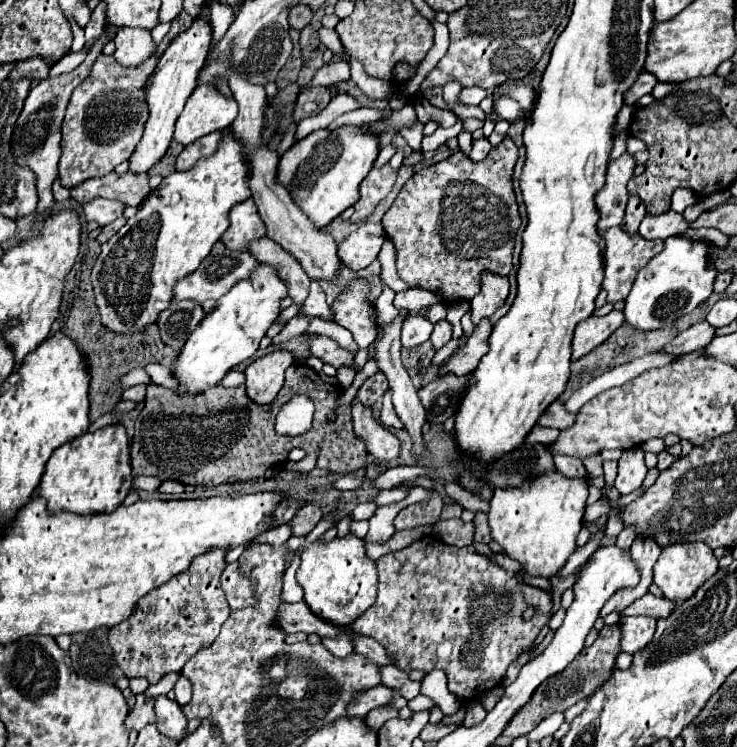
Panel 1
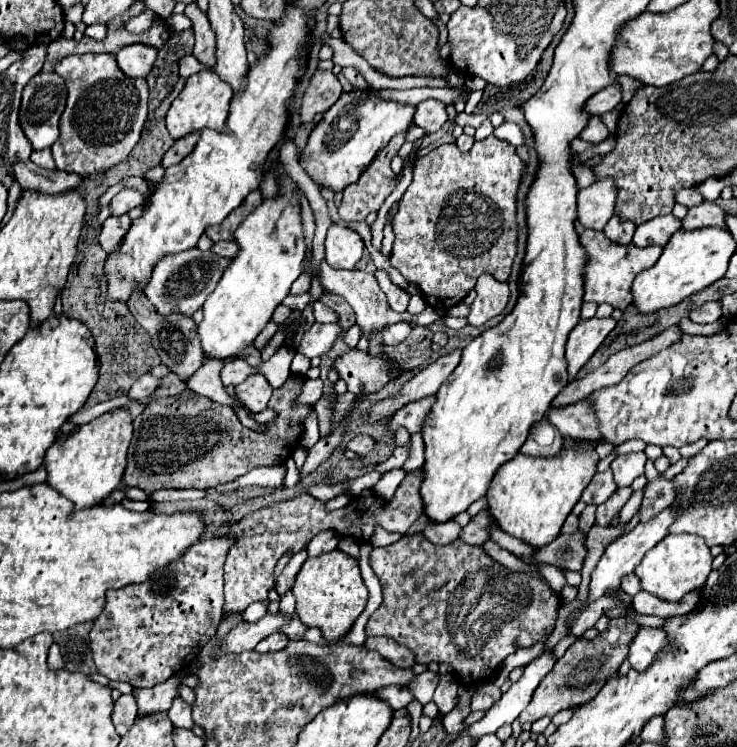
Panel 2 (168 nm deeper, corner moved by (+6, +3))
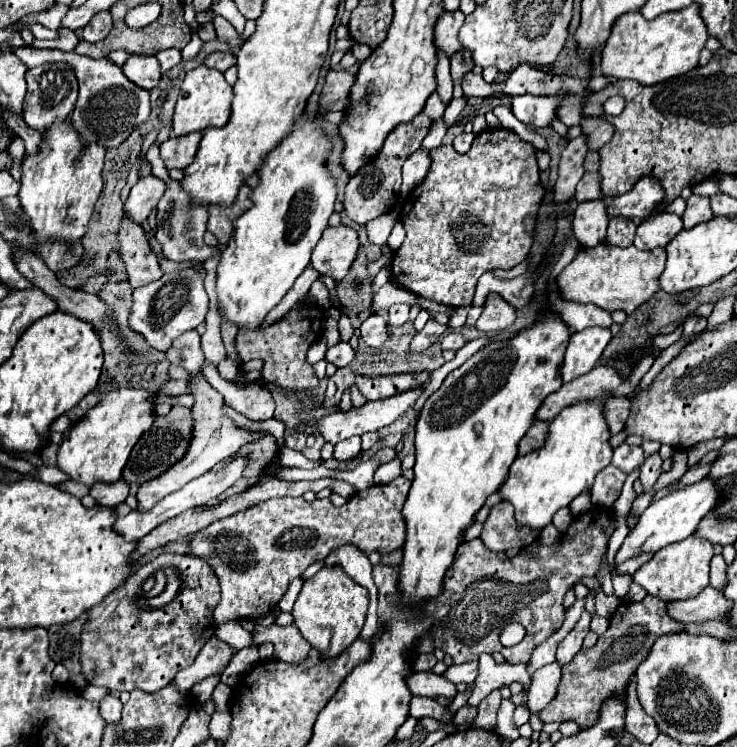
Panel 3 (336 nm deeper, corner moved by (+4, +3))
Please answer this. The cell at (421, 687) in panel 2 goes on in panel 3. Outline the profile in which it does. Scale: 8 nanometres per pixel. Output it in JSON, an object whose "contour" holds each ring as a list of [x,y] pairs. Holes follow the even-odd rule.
{"contour":[[[461,663],[461,665],[451,665],[443,677],[447,677],[451,683],[467,683],[471,685],[477,677],[477,663]]]}

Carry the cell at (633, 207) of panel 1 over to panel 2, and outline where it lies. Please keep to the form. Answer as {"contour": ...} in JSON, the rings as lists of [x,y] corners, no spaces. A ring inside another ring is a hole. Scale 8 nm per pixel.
{"contour":[[[611,217],[609,223],[605,225],[603,229],[605,237],[611,239],[611,241],[617,241],[619,245],[629,245],[631,243],[631,237],[635,233],[635,225],[629,225],[627,221],[621,221],[619,217]]]}

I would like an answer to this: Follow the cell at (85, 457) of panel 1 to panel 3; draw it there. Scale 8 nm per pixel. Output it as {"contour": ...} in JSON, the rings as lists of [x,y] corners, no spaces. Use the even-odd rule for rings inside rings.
{"contour":[[[117,389],[99,401],[83,419],[79,419],[71,431],[65,435],[59,451],[57,451],[57,467],[69,475],[69,479],[91,487],[93,483],[115,483],[121,479],[121,471],[129,459],[133,445],[153,423],[153,401],[151,393],[143,389]]]}

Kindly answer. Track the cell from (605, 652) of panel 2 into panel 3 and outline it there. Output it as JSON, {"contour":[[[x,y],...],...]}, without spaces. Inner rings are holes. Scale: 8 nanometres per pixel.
{"contour":[[[647,595],[643,601],[619,605],[611,617],[609,629],[599,637],[591,649],[581,649],[561,671],[561,683],[555,699],[539,711],[543,723],[549,721],[577,721],[579,727],[591,727],[597,721],[599,707],[607,697],[625,695],[625,685],[633,677],[637,665],[647,657],[653,641],[663,633],[681,631],[681,623],[673,621],[665,611],[665,601],[653,595]]]}

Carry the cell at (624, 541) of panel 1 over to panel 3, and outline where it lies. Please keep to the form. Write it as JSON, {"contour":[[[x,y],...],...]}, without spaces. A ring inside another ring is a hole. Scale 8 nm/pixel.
{"contour":[[[659,453],[651,455],[645,459],[645,463],[641,465],[641,475],[639,475],[639,481],[643,485],[643,493],[649,493],[657,481],[657,477],[661,475],[661,457]]]}

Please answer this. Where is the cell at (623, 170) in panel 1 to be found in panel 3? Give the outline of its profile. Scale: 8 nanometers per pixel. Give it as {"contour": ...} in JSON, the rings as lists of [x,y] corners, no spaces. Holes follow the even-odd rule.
{"contour":[[[585,201],[585,203],[579,203],[575,209],[573,233],[581,245],[595,247],[605,241],[607,223],[609,223],[609,217],[603,201]]]}

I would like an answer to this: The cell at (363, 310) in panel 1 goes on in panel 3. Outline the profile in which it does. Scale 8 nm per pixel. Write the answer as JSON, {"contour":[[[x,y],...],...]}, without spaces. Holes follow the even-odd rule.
{"contour":[[[339,341],[337,345],[329,347],[327,353],[325,353],[325,359],[335,363],[337,367],[345,367],[353,357],[355,357],[355,351],[347,341]]]}

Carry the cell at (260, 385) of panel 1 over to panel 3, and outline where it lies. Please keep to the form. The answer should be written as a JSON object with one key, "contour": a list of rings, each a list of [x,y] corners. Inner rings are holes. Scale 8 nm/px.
{"contour":[[[209,363],[203,365],[203,375],[223,395],[225,403],[231,405],[235,411],[243,413],[253,421],[265,421],[273,417],[275,401],[273,401],[273,395],[265,389],[265,385],[259,385],[259,383],[237,385],[237,383],[225,381],[217,373],[217,369]]]}

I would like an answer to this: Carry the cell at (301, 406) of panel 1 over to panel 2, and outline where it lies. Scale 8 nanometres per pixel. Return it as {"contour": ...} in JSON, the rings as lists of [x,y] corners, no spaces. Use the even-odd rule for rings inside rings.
{"contour":[[[320,378],[317,379],[305,379],[303,381],[302,391],[297,398],[298,404],[315,404],[322,396],[323,393],[323,381]]]}

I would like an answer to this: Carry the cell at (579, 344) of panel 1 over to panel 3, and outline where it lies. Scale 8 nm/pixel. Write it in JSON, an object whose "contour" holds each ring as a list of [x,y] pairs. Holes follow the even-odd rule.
{"contour":[[[589,327],[573,333],[561,367],[563,383],[569,383],[579,375],[585,375],[587,371],[591,371],[597,365],[611,337],[613,337],[611,329],[599,329],[599,327]]]}

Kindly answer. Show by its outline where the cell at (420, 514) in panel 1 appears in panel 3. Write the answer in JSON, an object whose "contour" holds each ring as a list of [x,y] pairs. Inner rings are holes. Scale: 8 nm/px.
{"contour":[[[403,475],[393,479],[387,485],[373,485],[371,489],[357,491],[343,507],[333,507],[329,499],[315,499],[313,503],[307,503],[303,497],[281,497],[281,499],[269,499],[263,503],[257,503],[237,515],[219,519],[211,523],[209,527],[201,529],[195,533],[191,541],[191,551],[197,557],[203,557],[213,571],[219,577],[221,583],[221,601],[213,613],[215,623],[227,623],[227,621],[237,621],[237,619],[257,619],[263,613],[271,611],[281,597],[287,591],[289,581],[303,573],[313,561],[325,559],[329,551],[353,543],[359,547],[363,553],[371,553],[373,549],[379,549],[381,553],[389,553],[397,547],[403,545],[405,541],[405,521],[403,521],[403,505],[409,493],[411,481],[405,479]]]}

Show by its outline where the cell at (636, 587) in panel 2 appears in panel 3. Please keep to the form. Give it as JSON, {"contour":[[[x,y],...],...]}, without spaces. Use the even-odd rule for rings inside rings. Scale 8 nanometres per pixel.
{"contour":[[[629,574],[621,576],[613,575],[612,583],[614,587],[614,595],[619,598],[624,597],[628,593],[632,582],[633,582],[633,577]]]}

